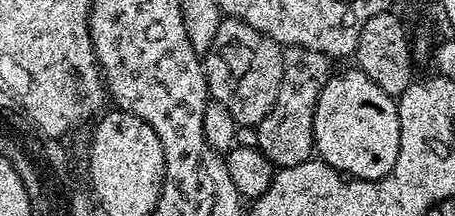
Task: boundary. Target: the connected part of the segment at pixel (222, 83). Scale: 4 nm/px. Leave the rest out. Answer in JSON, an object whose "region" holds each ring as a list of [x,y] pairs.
{"region":[[[226,17],[212,39],[212,47],[204,54],[206,87],[213,100],[224,103],[236,124],[257,126],[272,111],[284,75],[283,46],[264,35],[256,27],[235,17]]]}

